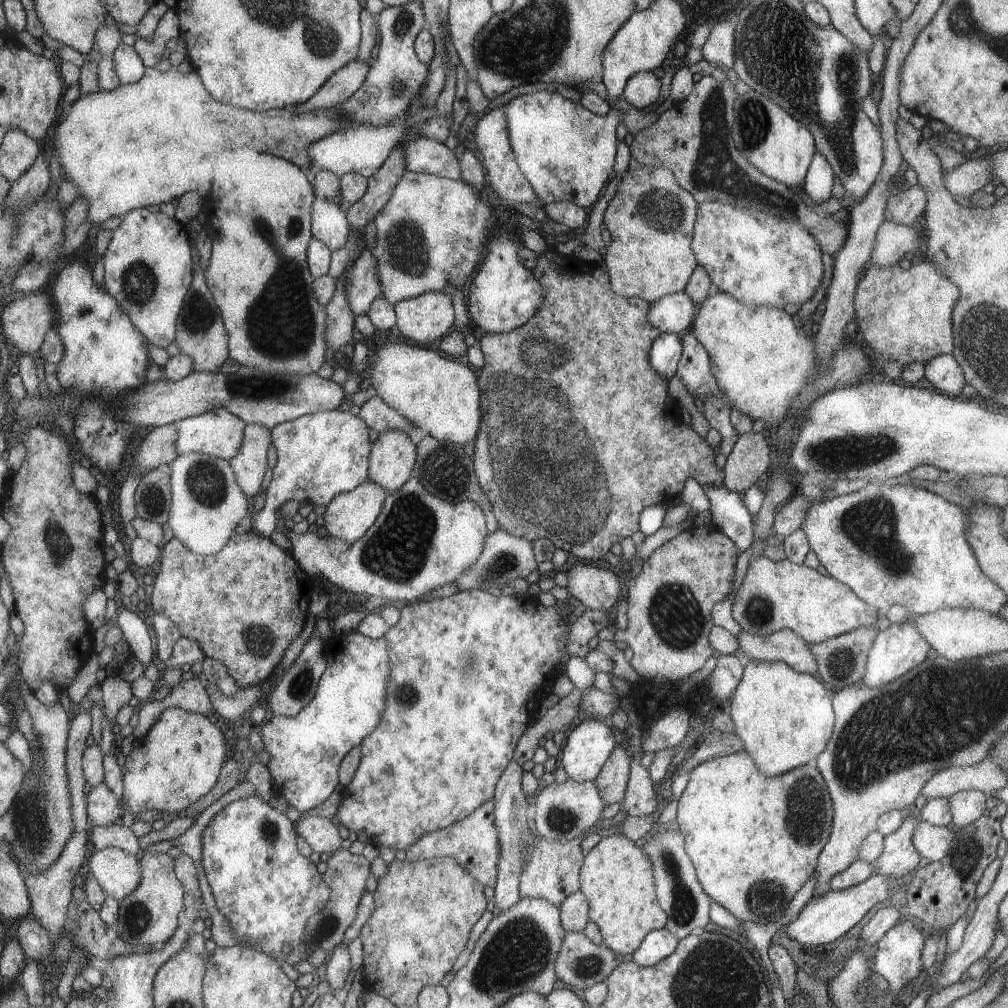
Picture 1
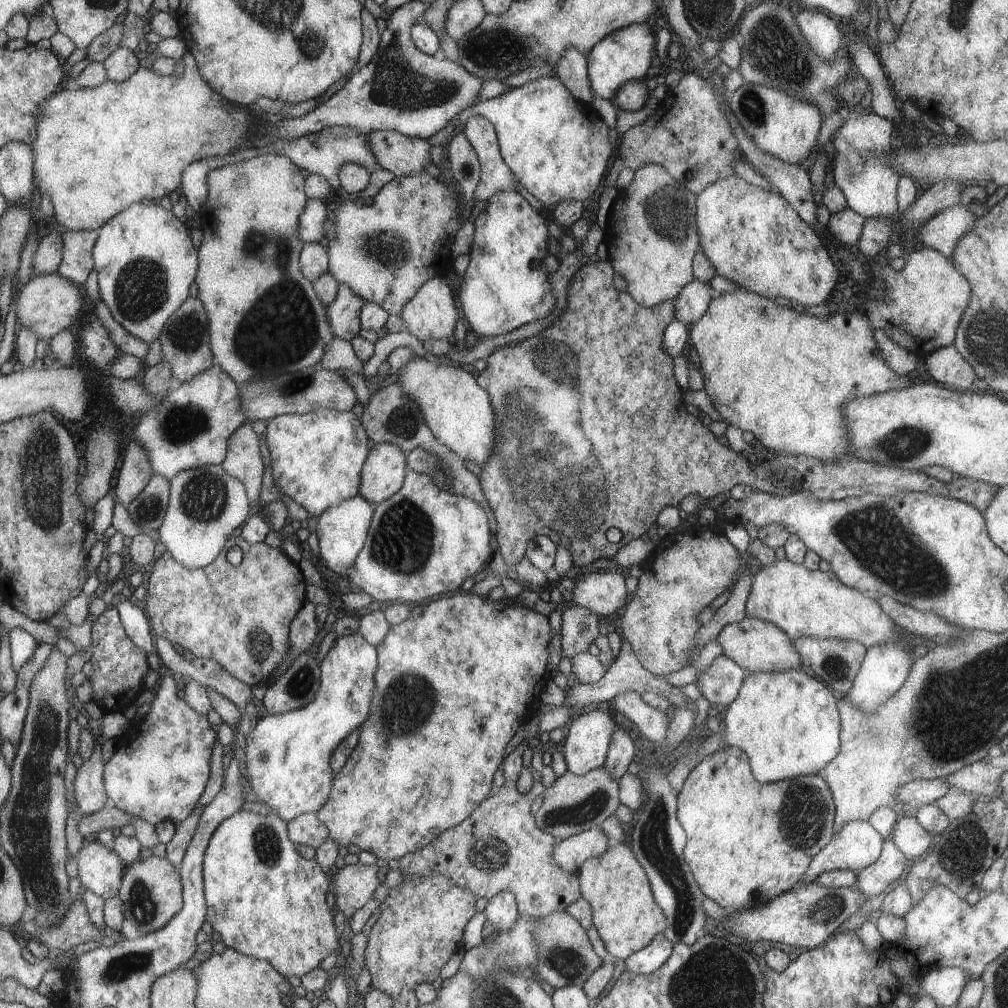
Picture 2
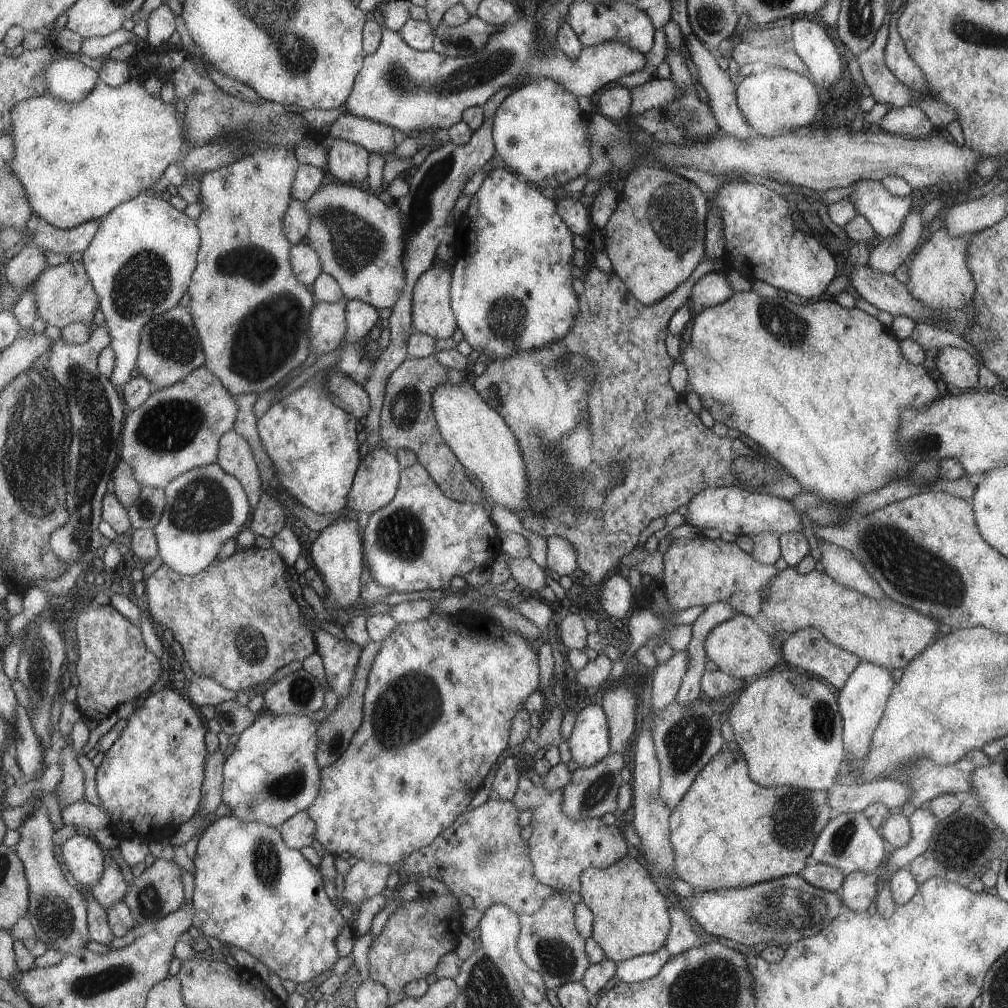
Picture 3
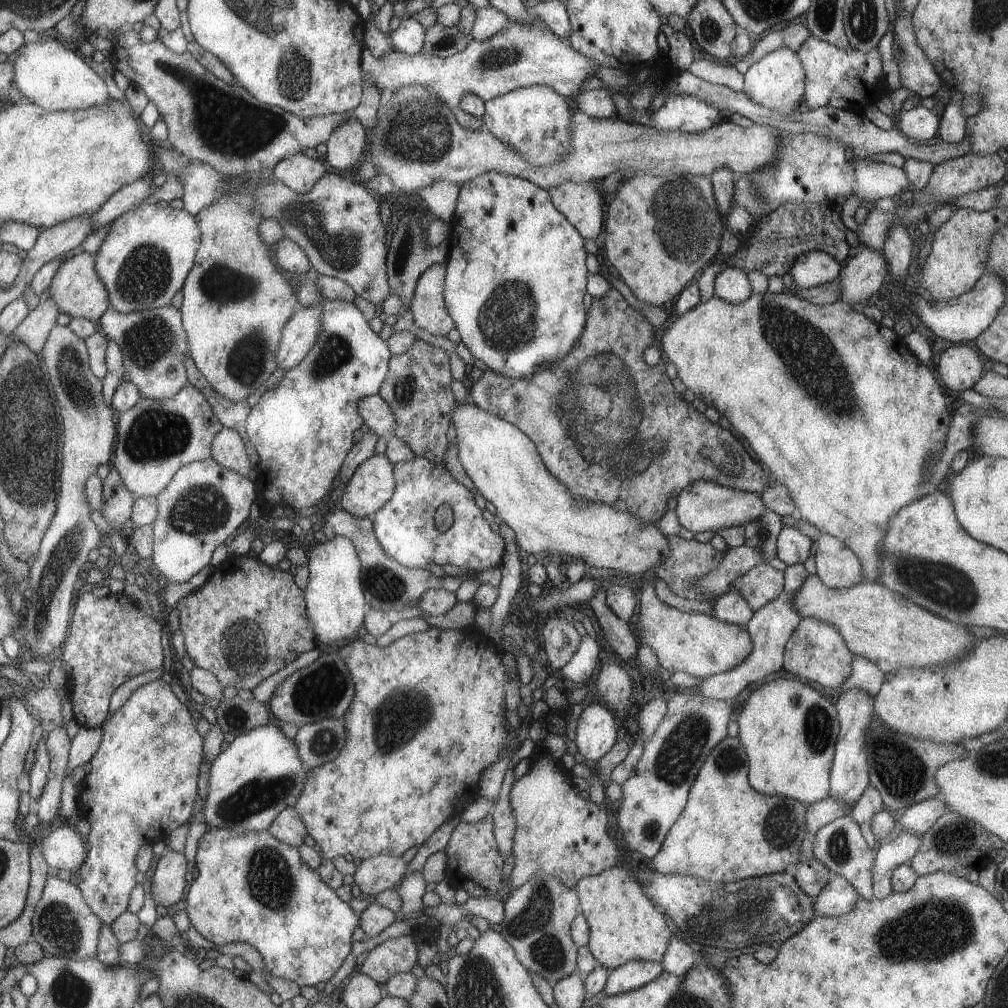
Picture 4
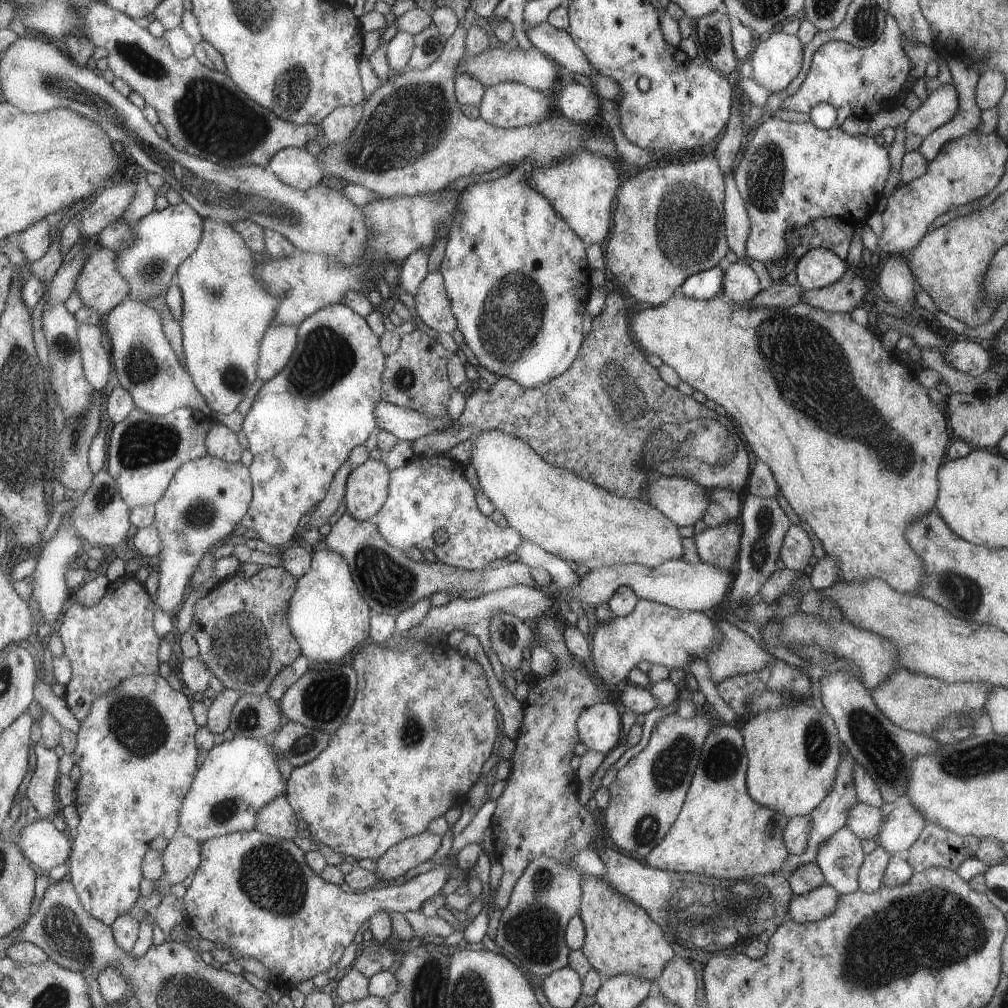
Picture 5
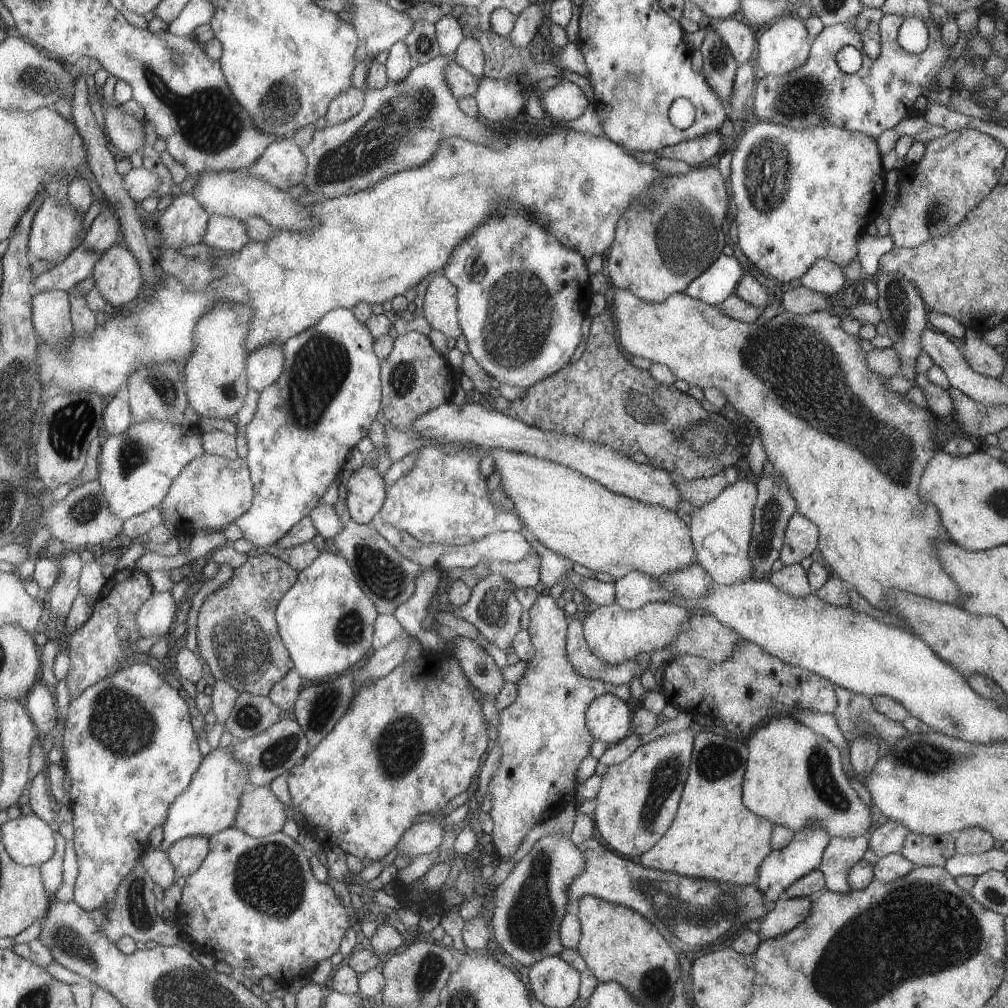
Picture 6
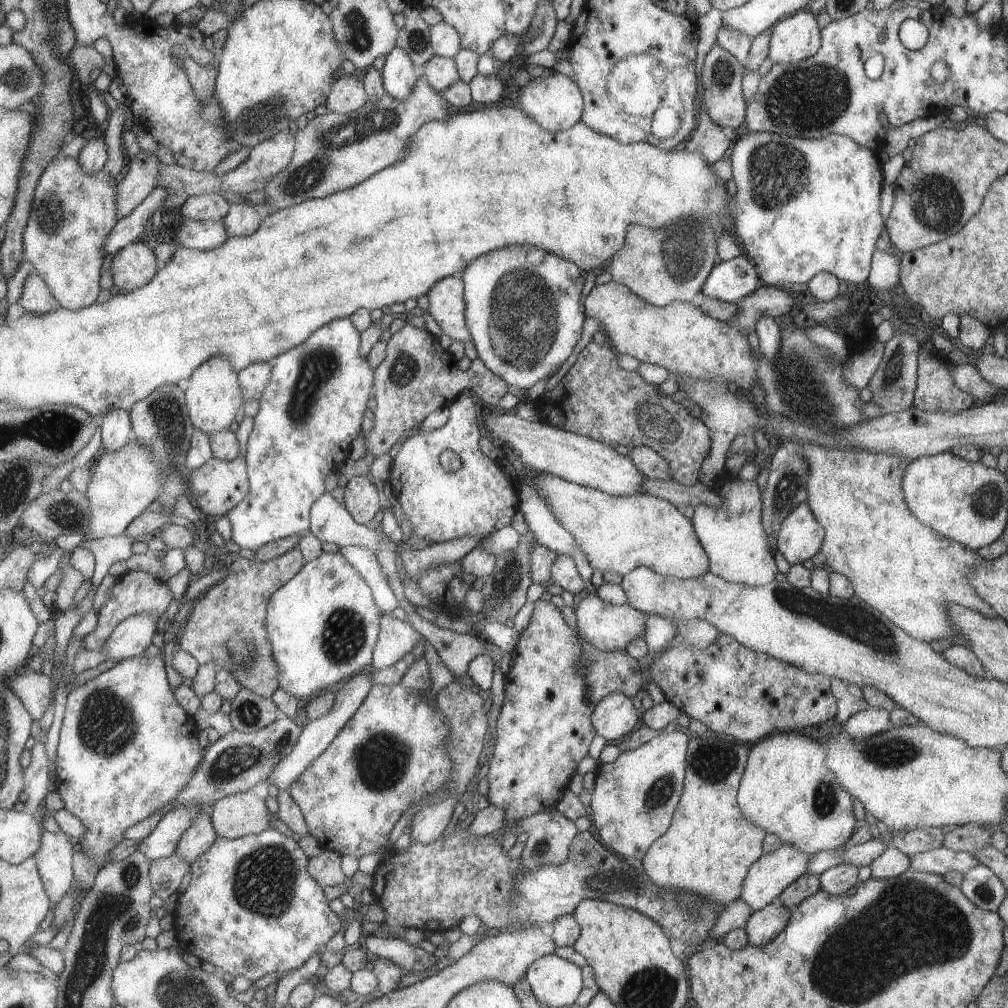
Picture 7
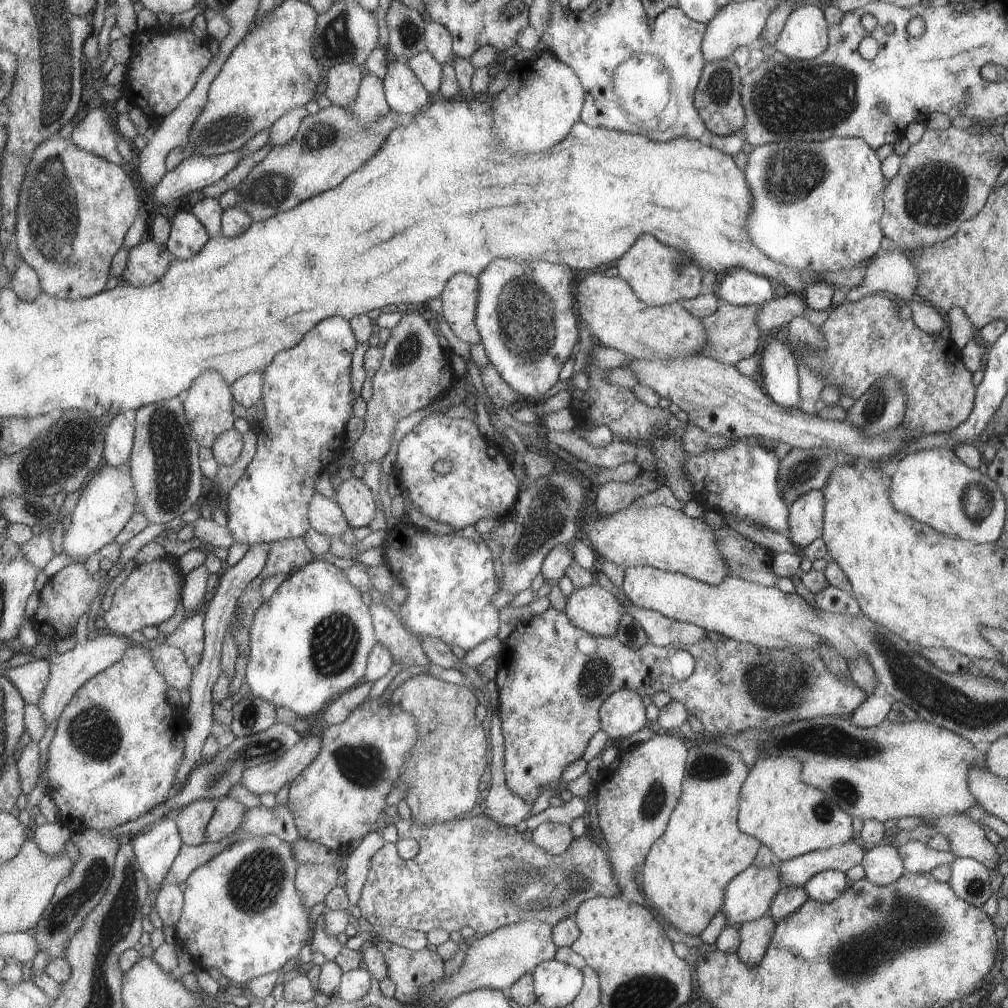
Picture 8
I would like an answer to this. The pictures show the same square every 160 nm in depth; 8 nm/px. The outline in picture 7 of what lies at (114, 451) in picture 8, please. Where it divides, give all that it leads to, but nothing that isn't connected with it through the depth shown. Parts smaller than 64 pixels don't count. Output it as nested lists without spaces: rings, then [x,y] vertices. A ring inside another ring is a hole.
[[[115,409],[102,418],[101,436],[106,451],[123,448],[133,435],[132,414],[127,409]]]

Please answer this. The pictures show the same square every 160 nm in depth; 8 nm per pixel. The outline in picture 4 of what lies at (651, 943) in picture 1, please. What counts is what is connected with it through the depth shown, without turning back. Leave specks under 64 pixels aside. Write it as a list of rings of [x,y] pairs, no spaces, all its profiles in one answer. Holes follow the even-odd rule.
[[[635,961],[625,962],[623,966],[610,970],[603,986],[606,996],[617,996],[652,982],[661,974],[661,962]]]

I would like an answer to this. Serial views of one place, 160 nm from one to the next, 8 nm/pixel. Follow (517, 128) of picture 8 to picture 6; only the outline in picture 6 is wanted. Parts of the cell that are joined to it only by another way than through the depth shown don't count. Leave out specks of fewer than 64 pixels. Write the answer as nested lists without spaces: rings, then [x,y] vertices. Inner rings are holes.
[[[565,79],[559,80],[555,86],[541,93],[541,108],[546,117],[549,115],[548,121],[556,118],[566,123],[581,116],[587,106],[587,98],[583,96],[583,92],[573,82]]]

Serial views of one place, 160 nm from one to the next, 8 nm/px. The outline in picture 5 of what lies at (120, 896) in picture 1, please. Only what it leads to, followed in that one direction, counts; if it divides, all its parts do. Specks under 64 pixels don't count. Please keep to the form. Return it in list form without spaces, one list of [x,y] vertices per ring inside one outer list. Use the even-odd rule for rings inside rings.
[[[50,818],[27,824],[21,830],[18,844],[24,855],[44,873],[69,861],[74,850],[74,840],[67,836],[66,830],[59,830]]]

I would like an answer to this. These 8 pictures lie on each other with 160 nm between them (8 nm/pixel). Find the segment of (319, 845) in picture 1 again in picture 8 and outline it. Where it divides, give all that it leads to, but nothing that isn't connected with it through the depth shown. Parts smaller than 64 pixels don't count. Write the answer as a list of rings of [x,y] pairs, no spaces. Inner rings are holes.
[[[226,796],[216,799],[214,806],[214,814],[206,826],[204,840],[207,843],[221,841],[235,834],[248,812],[241,802]]]

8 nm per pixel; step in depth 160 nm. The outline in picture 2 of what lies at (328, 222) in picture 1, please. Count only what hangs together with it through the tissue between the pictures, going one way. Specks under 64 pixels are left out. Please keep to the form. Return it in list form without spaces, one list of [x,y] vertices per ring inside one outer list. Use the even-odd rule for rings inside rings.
[[[307,200],[298,219],[299,242],[323,243],[328,235],[328,217],[329,213],[321,200]]]

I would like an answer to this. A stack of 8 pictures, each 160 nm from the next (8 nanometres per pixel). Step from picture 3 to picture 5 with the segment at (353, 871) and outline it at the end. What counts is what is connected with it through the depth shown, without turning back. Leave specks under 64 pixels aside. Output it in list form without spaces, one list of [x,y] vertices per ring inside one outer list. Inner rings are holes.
[[[423,831],[391,846],[376,862],[373,873],[379,881],[395,881],[421,862],[431,859],[439,847],[440,835]]]

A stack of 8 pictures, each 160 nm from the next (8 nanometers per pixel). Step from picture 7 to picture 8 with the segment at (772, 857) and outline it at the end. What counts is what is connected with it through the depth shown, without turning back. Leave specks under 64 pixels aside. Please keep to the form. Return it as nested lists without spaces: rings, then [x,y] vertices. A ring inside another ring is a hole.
[[[781,862],[775,865],[758,867],[749,865],[743,872],[729,882],[726,886],[724,901],[721,912],[725,915],[726,926],[733,927],[733,924],[741,924],[745,921],[752,921],[765,914],[770,908],[771,901],[781,887],[778,873],[778,866]]]

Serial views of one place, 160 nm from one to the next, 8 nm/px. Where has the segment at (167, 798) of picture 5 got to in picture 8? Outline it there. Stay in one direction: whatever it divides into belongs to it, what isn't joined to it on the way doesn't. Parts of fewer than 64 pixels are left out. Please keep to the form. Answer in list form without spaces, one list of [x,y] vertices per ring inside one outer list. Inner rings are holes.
[[[135,644],[126,656],[88,680],[61,713],[48,750],[49,794],[63,824],[80,820],[95,830],[137,820],[167,796],[183,754],[182,726],[165,702],[166,679],[156,669],[149,646]]]

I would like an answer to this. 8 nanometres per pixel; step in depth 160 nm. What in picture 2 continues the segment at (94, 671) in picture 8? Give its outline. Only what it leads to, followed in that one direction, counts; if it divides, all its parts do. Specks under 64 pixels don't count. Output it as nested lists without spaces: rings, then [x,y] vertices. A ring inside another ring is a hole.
[[[220,465],[181,470],[169,484],[167,509],[161,526],[156,529],[158,540],[179,566],[191,570],[203,568],[222,552],[229,534],[244,524],[243,520],[249,514],[246,488],[227,475]]]

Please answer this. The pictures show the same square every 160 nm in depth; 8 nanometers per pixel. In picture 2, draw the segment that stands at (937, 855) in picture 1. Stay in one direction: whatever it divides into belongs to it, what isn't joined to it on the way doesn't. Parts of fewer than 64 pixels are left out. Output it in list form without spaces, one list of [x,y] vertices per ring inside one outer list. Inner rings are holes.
[[[904,814],[893,824],[889,838],[895,848],[910,861],[924,856],[934,839],[919,826],[915,818],[908,818]]]

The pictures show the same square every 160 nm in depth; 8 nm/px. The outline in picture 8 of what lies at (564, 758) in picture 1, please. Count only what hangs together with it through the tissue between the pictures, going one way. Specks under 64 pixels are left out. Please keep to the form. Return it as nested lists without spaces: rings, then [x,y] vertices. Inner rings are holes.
[[[617,689],[606,698],[598,710],[599,728],[609,741],[623,738],[645,726],[645,706],[641,697],[632,690]]]

